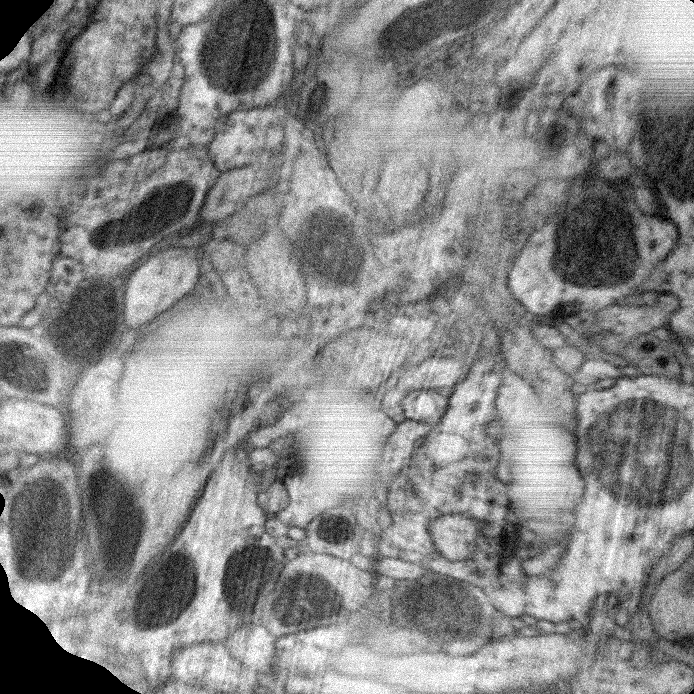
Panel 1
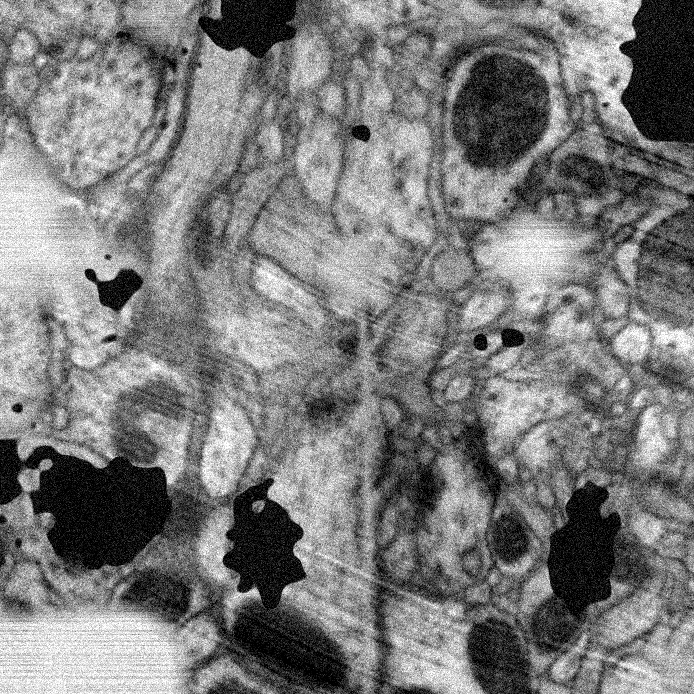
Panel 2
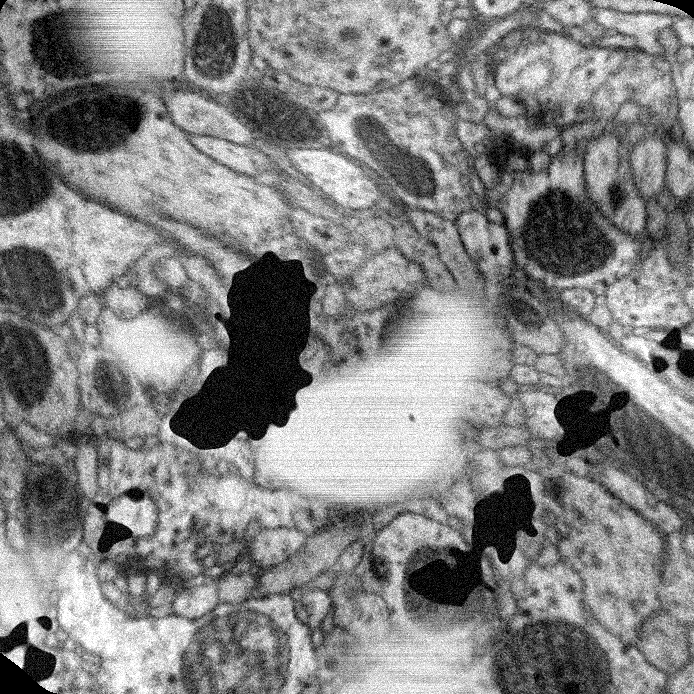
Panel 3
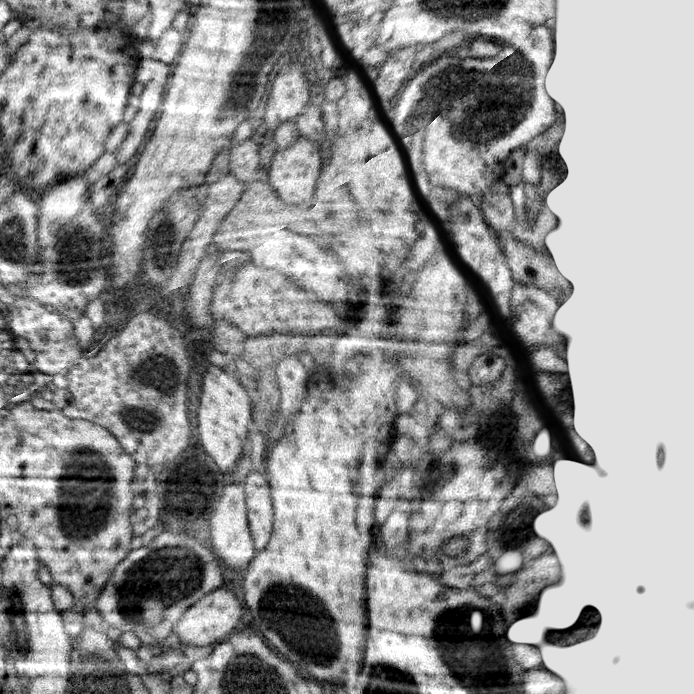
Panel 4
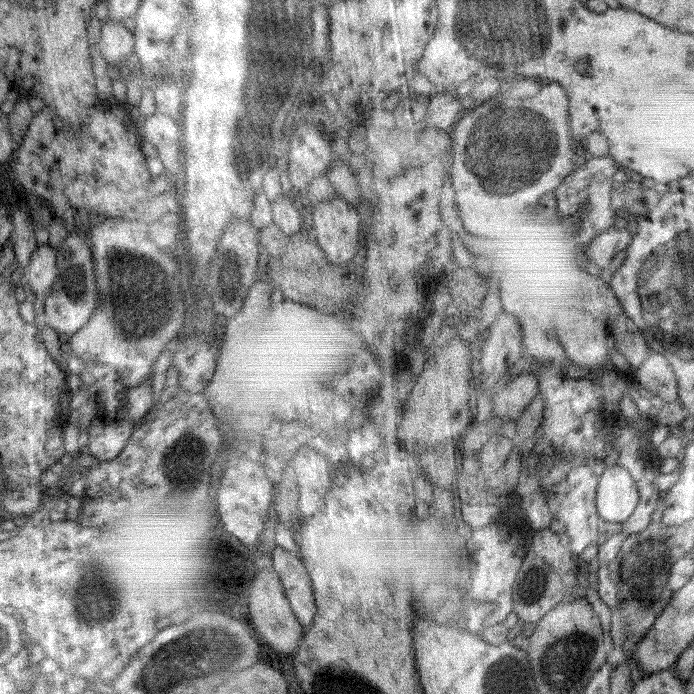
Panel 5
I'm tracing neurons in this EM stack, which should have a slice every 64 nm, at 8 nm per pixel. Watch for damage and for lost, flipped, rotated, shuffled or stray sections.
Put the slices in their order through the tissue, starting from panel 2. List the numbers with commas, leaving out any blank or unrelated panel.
2, 4, 5, 3, 1

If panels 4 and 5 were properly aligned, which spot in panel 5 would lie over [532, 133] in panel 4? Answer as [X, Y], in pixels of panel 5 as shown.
[558, 177]

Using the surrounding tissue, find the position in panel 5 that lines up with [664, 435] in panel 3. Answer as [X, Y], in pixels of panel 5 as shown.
[251, 58]

